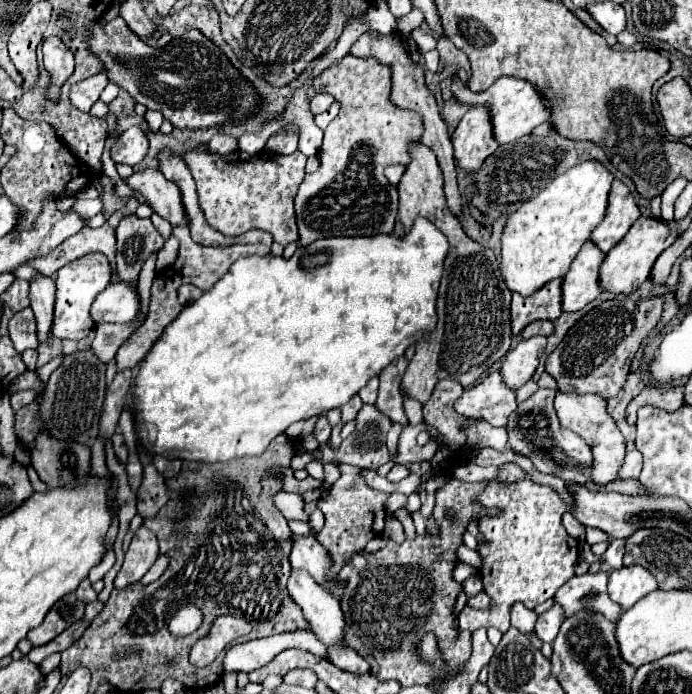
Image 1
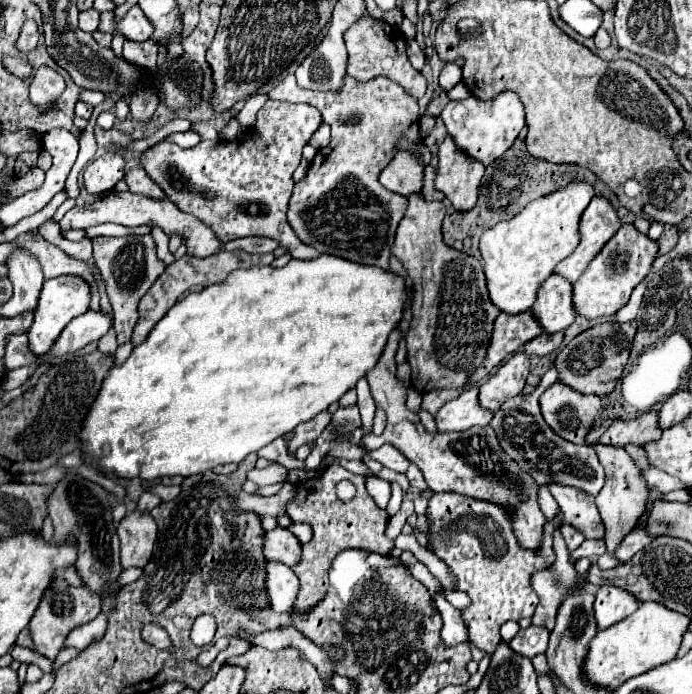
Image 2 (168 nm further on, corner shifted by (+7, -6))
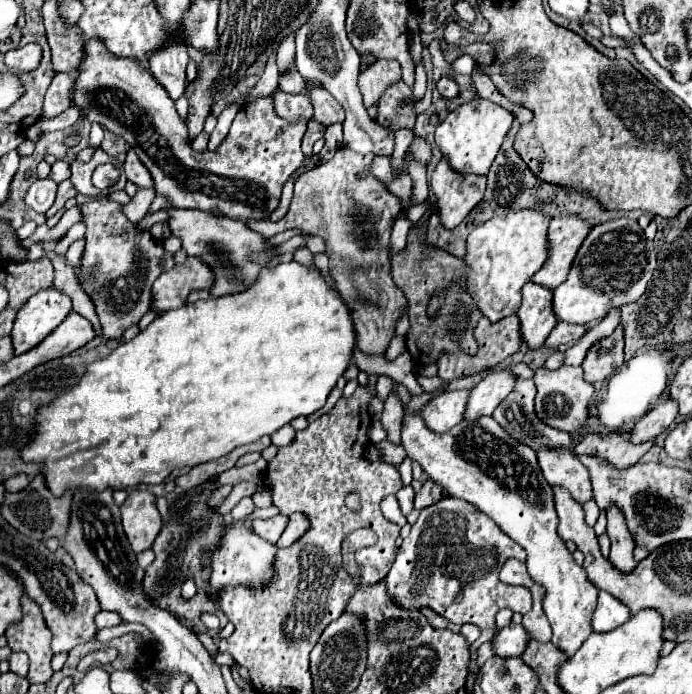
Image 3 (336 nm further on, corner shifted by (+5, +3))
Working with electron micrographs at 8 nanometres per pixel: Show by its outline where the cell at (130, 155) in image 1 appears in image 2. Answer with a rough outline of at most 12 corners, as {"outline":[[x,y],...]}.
{"outline":[[107,151],[85,169],[87,191],[111,191],[125,175],[125,157]]}

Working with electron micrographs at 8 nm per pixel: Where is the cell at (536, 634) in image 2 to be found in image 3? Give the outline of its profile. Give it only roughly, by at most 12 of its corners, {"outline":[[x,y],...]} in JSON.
{"outline":[[519,624],[501,628],[491,642],[499,658],[521,656],[529,634]]}

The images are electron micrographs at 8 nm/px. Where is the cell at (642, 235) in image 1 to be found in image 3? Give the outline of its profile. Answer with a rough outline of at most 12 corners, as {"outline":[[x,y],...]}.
{"outline":[[637,220],[593,226],[553,290],[555,316],[639,300],[655,248]]}

